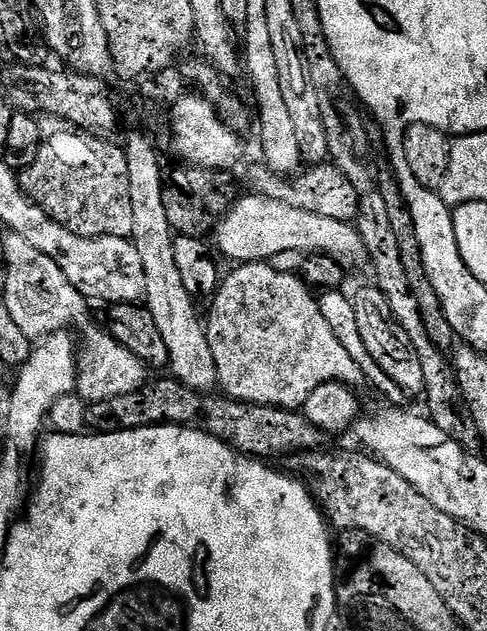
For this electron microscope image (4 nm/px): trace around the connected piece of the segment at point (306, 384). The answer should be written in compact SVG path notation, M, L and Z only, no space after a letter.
M248 261L246 264L236 264L235 270L231 274L222 278L219 288L213 297L210 298L211 310L205 313L206 333L209 341L209 348L216 363L216 375L218 377L218 388L223 388L228 398L236 401L247 401L251 405L275 405L278 409L298 410L303 407L313 391L321 387L327 381L340 381L344 383L354 383L360 380L360 372L357 363L349 357L348 351L341 345L337 336L333 333L333 328L325 321L325 316L319 310L319 303L316 294L309 288L303 277L294 272L283 272L274 264L262 261Z

